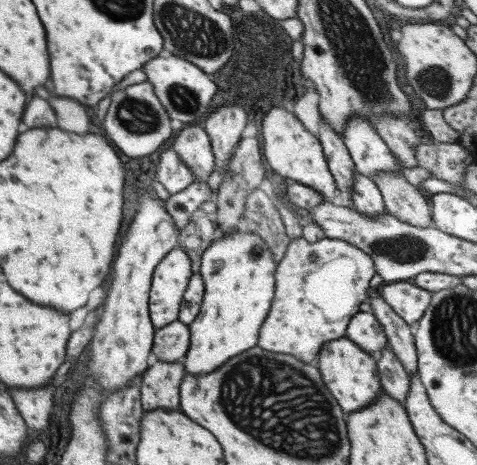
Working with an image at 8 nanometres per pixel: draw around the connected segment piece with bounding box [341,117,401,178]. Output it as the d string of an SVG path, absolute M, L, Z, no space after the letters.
M352 117L341 136L359 174L372 178L383 170L400 172L401 167L392 152L365 120Z

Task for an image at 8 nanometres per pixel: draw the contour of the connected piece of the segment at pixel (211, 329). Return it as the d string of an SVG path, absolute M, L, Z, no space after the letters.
M240 228L213 239L200 258L204 293L197 316L188 324L189 348L182 364L184 374L209 374L229 358L256 345L259 328L273 298L275 272L276 263L259 236Z

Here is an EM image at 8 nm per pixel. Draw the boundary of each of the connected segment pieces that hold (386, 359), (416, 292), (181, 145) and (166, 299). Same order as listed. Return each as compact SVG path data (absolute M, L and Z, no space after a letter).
M388 344L378 353L376 364L382 390L385 390L389 398L395 398L399 404L404 404L409 390L408 374Z
M409 281L387 283L381 288L381 298L391 307L391 310L414 327L430 303L431 292L413 285Z
M197 125L185 127L173 140L171 148L195 176L193 182L207 182L215 164L209 136L203 129Z
M173 247L153 269L148 292L148 313L156 330L177 320L179 305L192 275L186 252Z

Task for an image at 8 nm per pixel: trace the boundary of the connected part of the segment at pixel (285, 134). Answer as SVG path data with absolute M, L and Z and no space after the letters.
M271 108L261 122L261 152L265 157L265 162L269 164L269 168L282 176L288 182L295 182L309 186L313 190L317 190L323 195L323 202L331 202L333 200L333 192L335 192L335 181L325 160L319 140L313 134L306 132L302 125L293 116L293 112L285 110L285 108Z

